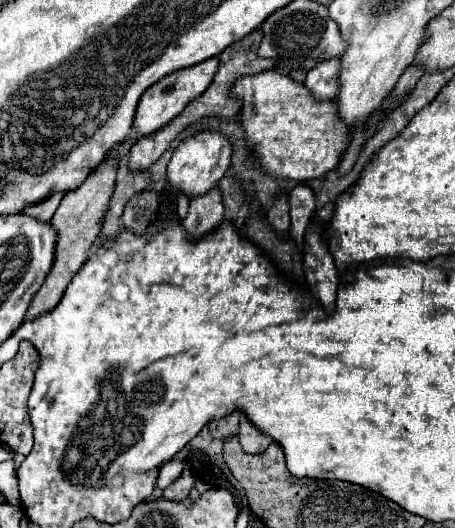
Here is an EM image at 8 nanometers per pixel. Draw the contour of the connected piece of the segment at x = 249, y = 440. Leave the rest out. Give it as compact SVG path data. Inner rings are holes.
M242 414L242 420L240 420L240 434L238 434L238 440L240 440L240 446L246 454L260 454L264 452L268 446L270 446L270 438L260 434L248 420L246 416Z

